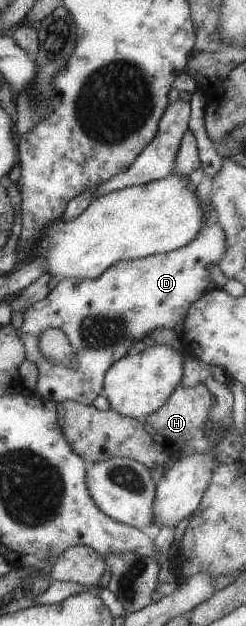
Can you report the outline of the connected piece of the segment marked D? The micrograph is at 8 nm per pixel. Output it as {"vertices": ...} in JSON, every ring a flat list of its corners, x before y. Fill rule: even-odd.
{"vertices":[[200,199,202,205,202,219,204,225,200,233,194,237,188,245,178,247,167,253,160,253,130,259,128,261,116,261,110,265,101,276,95,279,75,279,64,277,59,279,56,287,49,291,46,297,32,303,28,309,23,310,24,318,20,325,19,335,26,356,38,365,35,395,42,400,51,403,62,403,62,401,74,401,81,405,90,406,92,399,100,395,104,388,104,373,108,367,112,367,121,360,122,355,128,353,128,349,140,339,160,327,174,327,183,323,186,311,190,308,192,301,197,301,205,292,214,287,208,272,208,265,218,265,222,255,225,253,225,233,216,221,216,215,209,200],[59,328,69,337,70,345,74,348,76,367,64,367,60,363,50,363,38,349,38,335,44,333,44,329]]}

